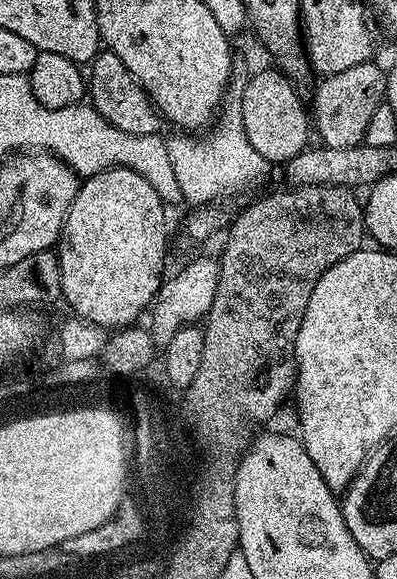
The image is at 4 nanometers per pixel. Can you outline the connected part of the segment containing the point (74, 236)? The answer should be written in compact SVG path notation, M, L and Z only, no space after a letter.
M105 170L79 185L56 246L62 298L77 317L103 328L125 328L147 313L164 281L166 213L156 188L131 170Z

